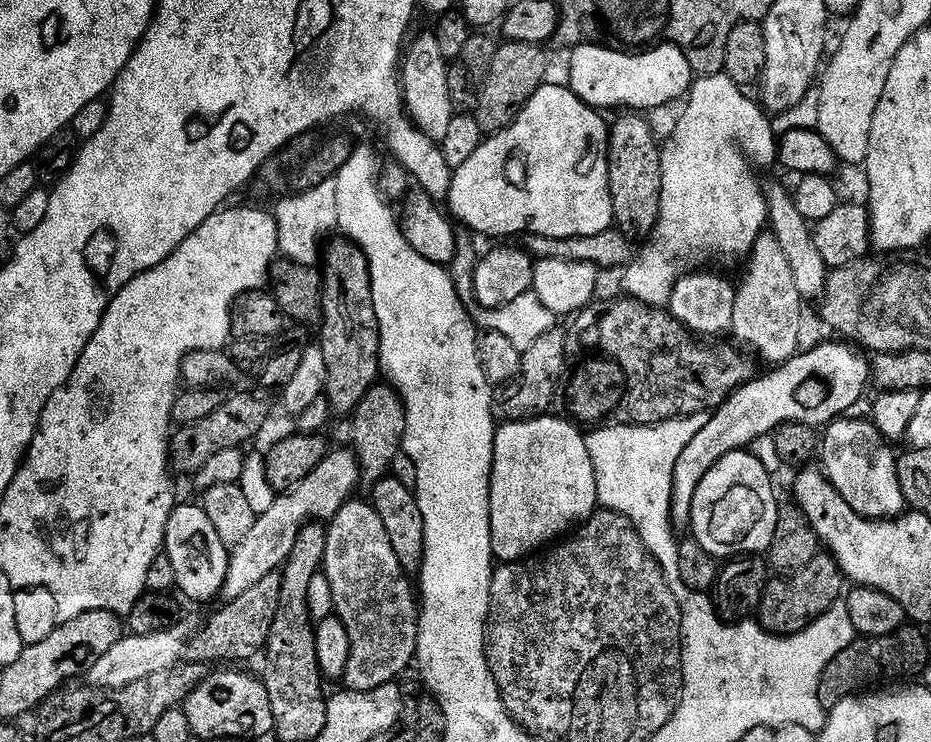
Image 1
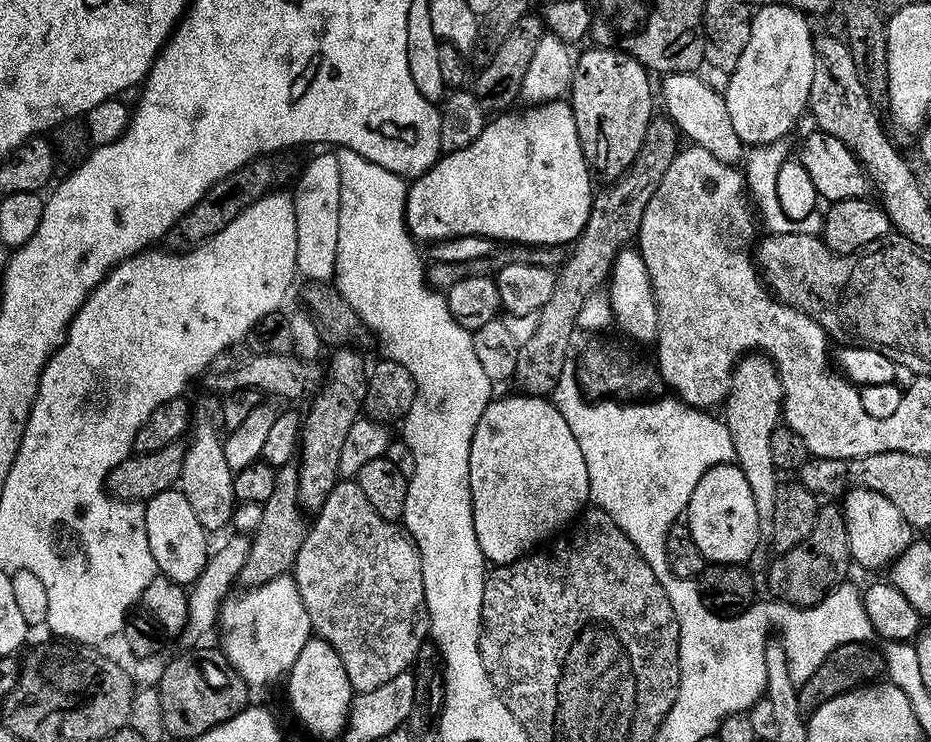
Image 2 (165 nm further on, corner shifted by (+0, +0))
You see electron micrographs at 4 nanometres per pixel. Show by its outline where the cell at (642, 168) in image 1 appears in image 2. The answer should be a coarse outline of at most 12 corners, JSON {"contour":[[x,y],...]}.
{"contour":[[592,46],[570,103],[605,185],[634,166],[656,104],[632,56]]}

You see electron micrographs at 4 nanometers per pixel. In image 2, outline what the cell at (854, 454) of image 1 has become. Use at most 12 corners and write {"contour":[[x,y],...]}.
{"contour":[[853,488],[842,507],[852,559],[891,569],[914,542],[894,502]]}

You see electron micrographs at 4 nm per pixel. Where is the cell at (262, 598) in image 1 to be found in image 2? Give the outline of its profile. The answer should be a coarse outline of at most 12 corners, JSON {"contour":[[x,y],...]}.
{"contour":[[300,469],[277,471],[251,537],[248,588],[289,575],[310,524],[300,505]]}

